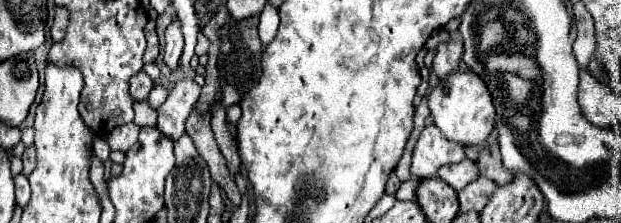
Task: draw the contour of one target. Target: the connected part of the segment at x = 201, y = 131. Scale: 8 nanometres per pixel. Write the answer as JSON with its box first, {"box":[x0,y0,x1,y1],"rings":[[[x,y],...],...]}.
{"box":[185,112,241,206],"rings":[[[191,112],[191,116],[187,118],[185,124],[187,134],[193,138],[195,148],[199,150],[199,154],[203,156],[203,160],[207,162],[209,170],[211,170],[211,178],[221,186],[221,190],[225,192],[225,196],[239,206],[241,204],[241,194],[237,190],[237,182],[231,178],[229,170],[227,170],[227,162],[213,138],[213,130],[211,130],[211,122],[209,122],[209,114],[199,114],[199,112]]]}

